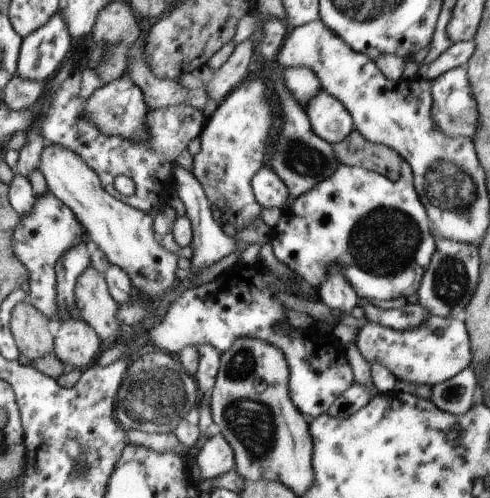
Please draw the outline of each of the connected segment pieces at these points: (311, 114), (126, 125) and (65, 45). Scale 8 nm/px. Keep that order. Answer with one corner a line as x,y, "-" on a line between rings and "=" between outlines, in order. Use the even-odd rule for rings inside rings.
323,90
311,96
303,108
307,112
315,136
319,136
331,146
343,142
355,130
351,114
343,108
343,104
337,98
329,96
=
123,74
119,80
109,82
107,86
101,86
93,96
87,100
87,112
89,118
105,132
113,136
123,136
125,140
135,140
139,144
147,142
147,126
145,126
145,114
147,114
147,104
141,88
131,82
127,74
=
57,8
45,26
37,28
33,34
21,40
17,76
25,80
49,82
57,72
55,68
59,68
61,60
69,52
71,44
73,40
67,20

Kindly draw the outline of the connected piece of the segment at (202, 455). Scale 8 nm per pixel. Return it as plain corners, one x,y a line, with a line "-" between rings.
213,432
213,438
209,438
201,444
201,450
193,458
193,464
197,464
201,482
213,480
213,478
221,476
223,472
233,470
233,466
235,466
233,450
229,448
227,440
219,432

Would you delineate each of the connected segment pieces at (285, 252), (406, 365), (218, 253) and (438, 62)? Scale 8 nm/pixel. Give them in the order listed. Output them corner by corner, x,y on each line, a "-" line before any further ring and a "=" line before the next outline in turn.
407,160
401,162
401,178
397,182
391,182
389,178
367,168
339,166
333,176
313,186
313,190
297,198
291,208
283,210
279,222
269,232
269,244
275,258
283,262
299,280
311,286
311,290
323,286
323,282
331,276
331,270
337,268
359,300
397,300
413,296
435,254
431,224
415,192
413,170
=
427,316
417,328
393,330
381,324
365,324
357,334
357,350
367,362
385,366
397,380
409,382
411,386
429,384
431,388
451,380
473,362
469,348
469,332
461,316
443,320
441,316
=
173,168
173,186
175,186
175,192
179,196
179,200
183,202
185,206
185,214
191,222
191,230
193,230
193,240
191,240
191,248
193,248
193,258
191,258
191,272
197,274
201,268
205,266
211,266
215,264
217,260
221,260
223,256
229,256
237,250
237,242
235,238
229,238
221,232
221,226
213,220
213,214
211,214
211,204
201,188
201,184
197,182
197,178
189,172
189,168
=
459,42
459,44
451,44
441,56
437,56
433,62
429,64
421,64
417,68
417,82
419,80
435,80
437,76
441,76
447,70
453,70
457,66
463,66
467,62
467,58
473,52
473,42

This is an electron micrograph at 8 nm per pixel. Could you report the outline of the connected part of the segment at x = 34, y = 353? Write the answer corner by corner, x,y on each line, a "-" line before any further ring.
29,300
17,304
11,312
11,334
19,352
27,360
41,360
53,352
53,336
49,332
49,320
33,308

